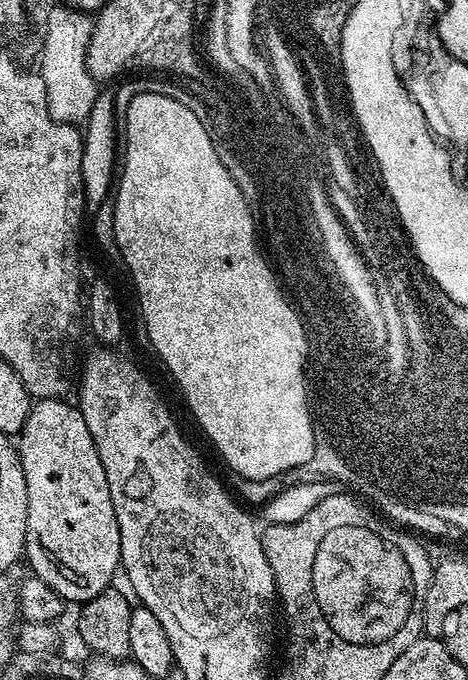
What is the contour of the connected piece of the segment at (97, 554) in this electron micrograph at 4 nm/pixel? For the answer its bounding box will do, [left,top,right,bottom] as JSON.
[18,398,121,602]

